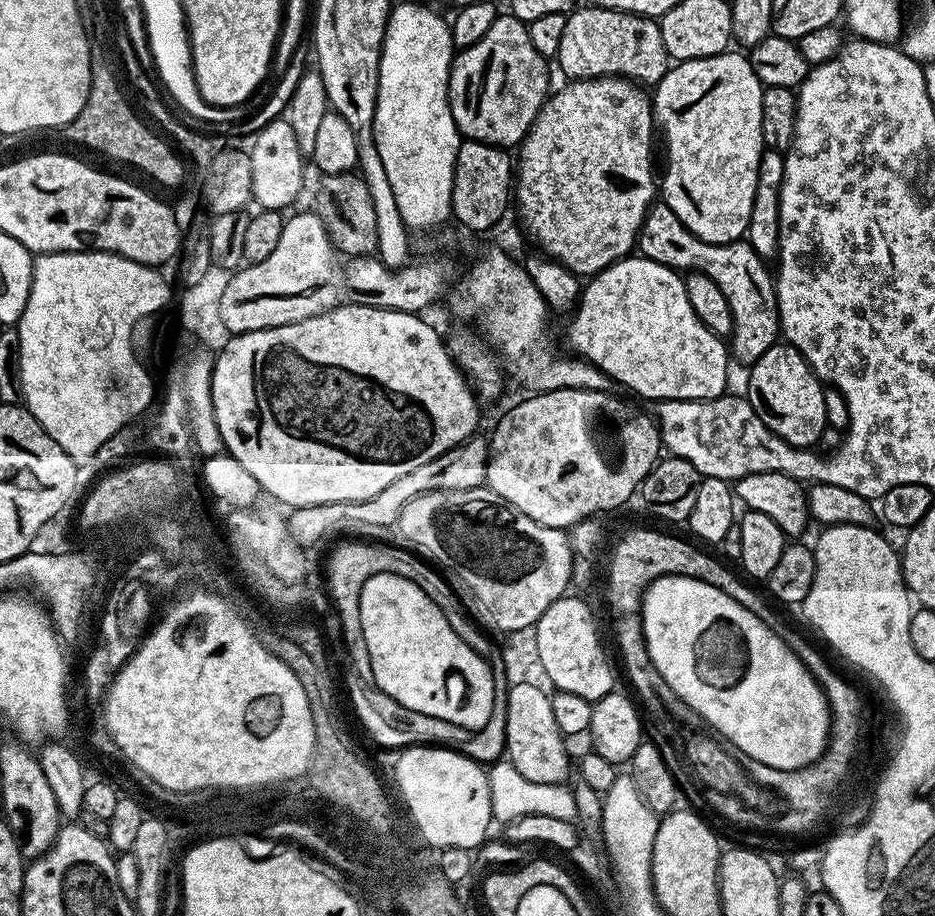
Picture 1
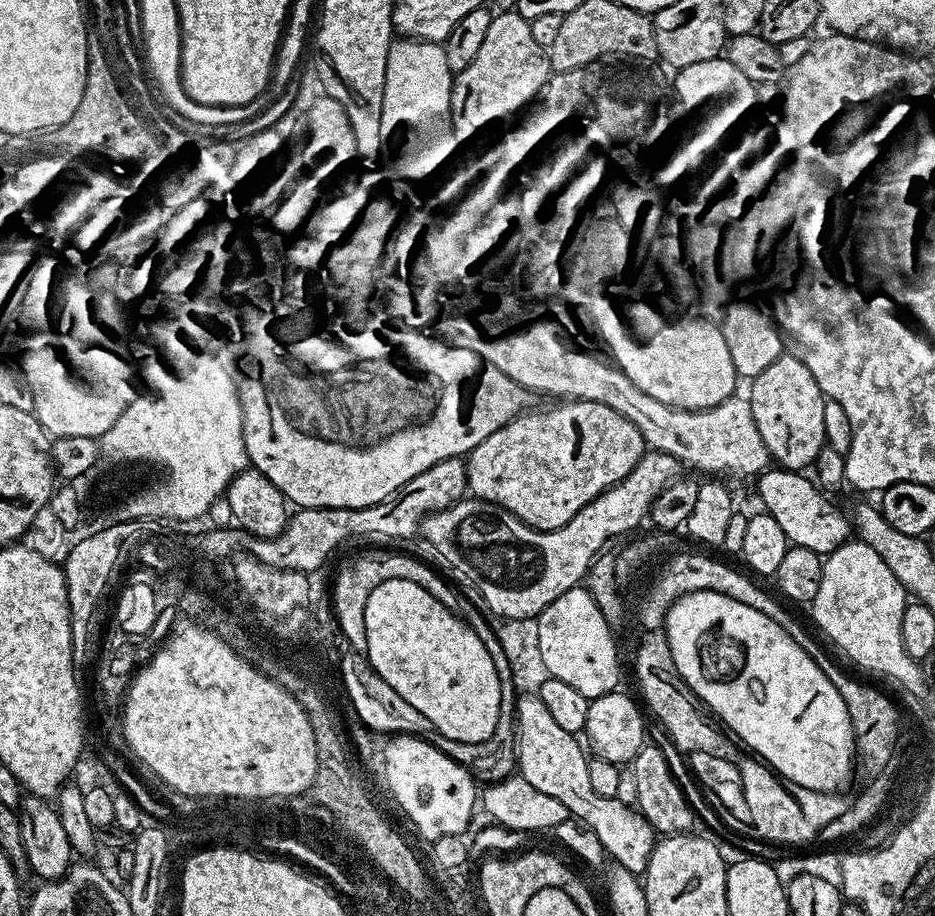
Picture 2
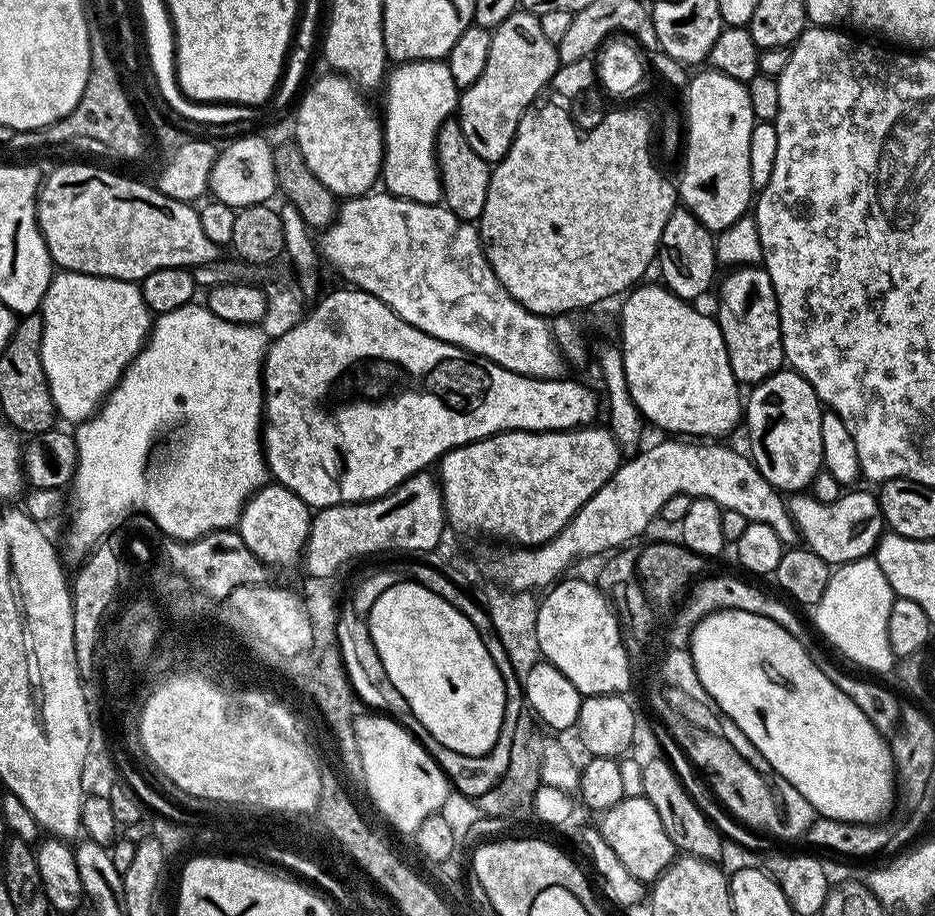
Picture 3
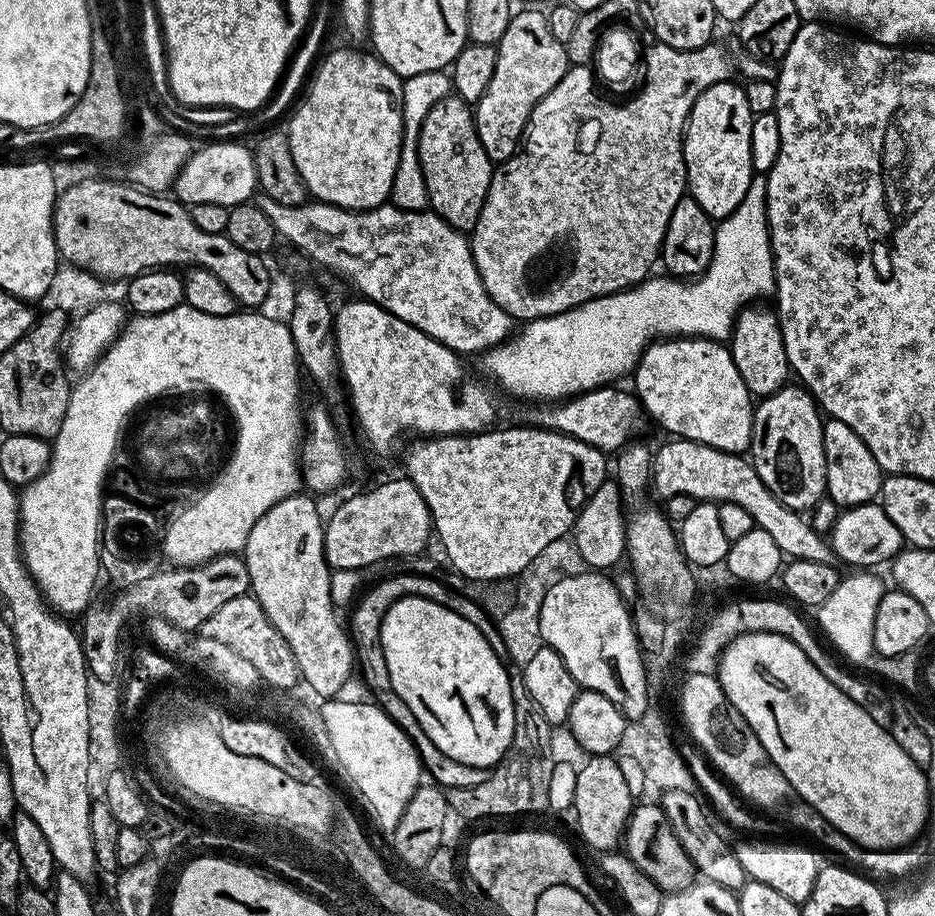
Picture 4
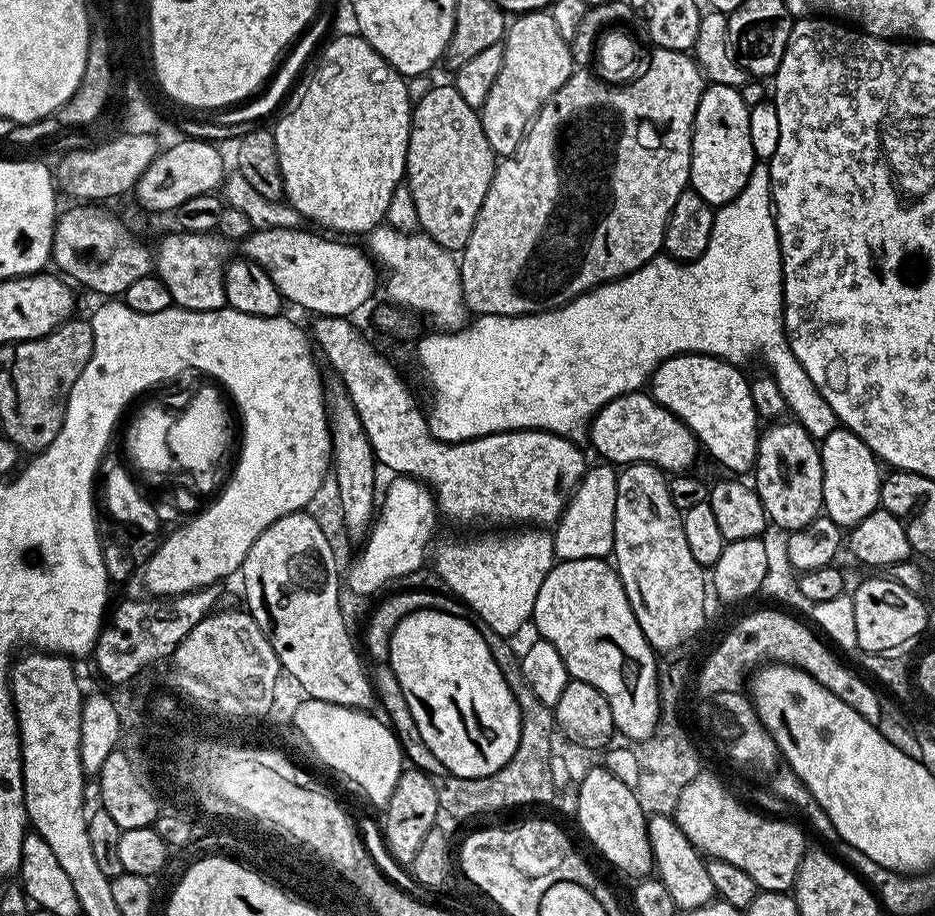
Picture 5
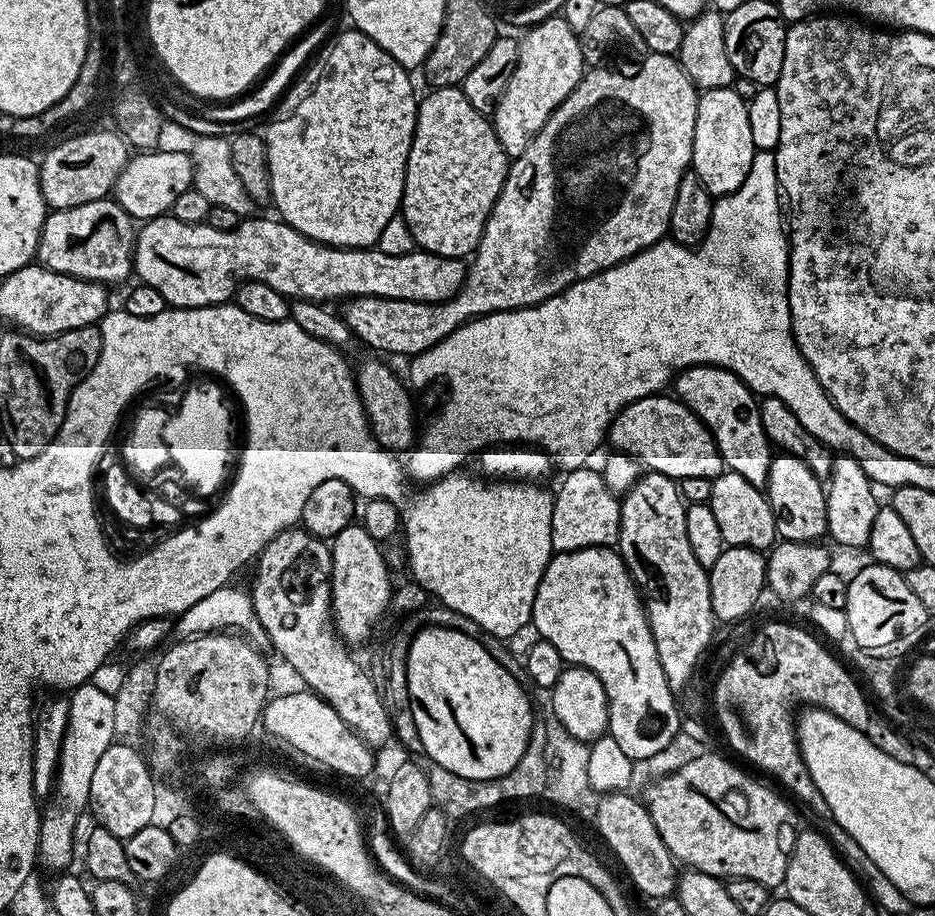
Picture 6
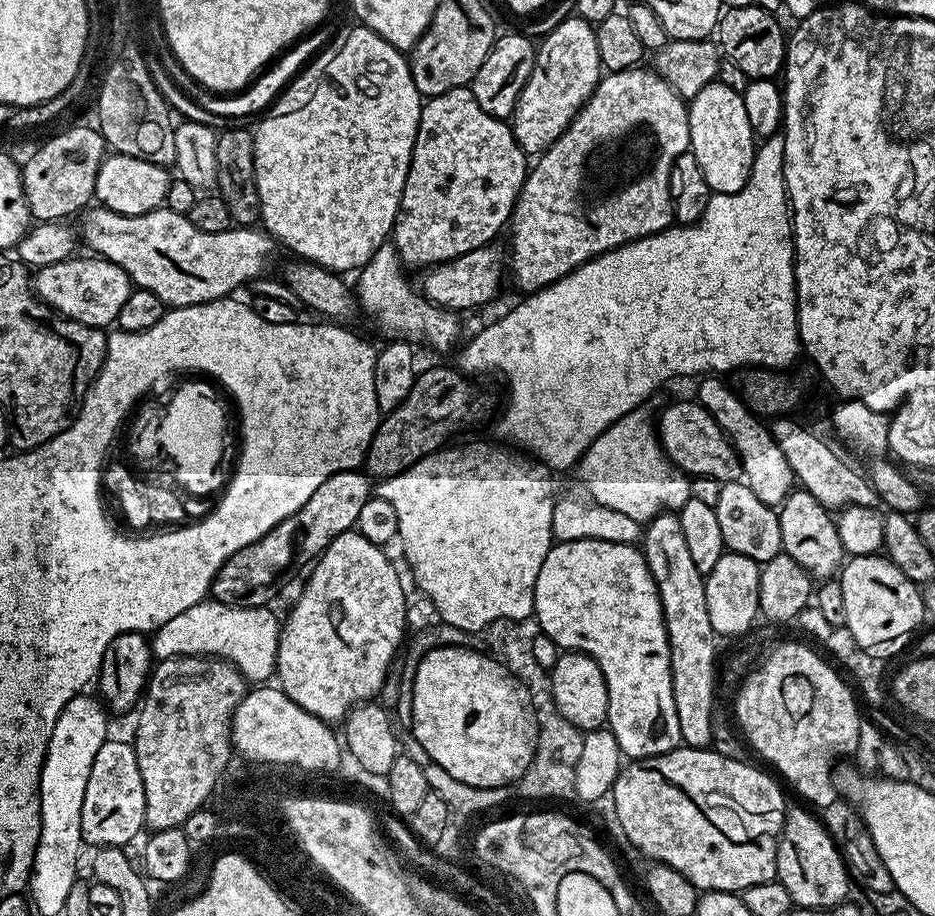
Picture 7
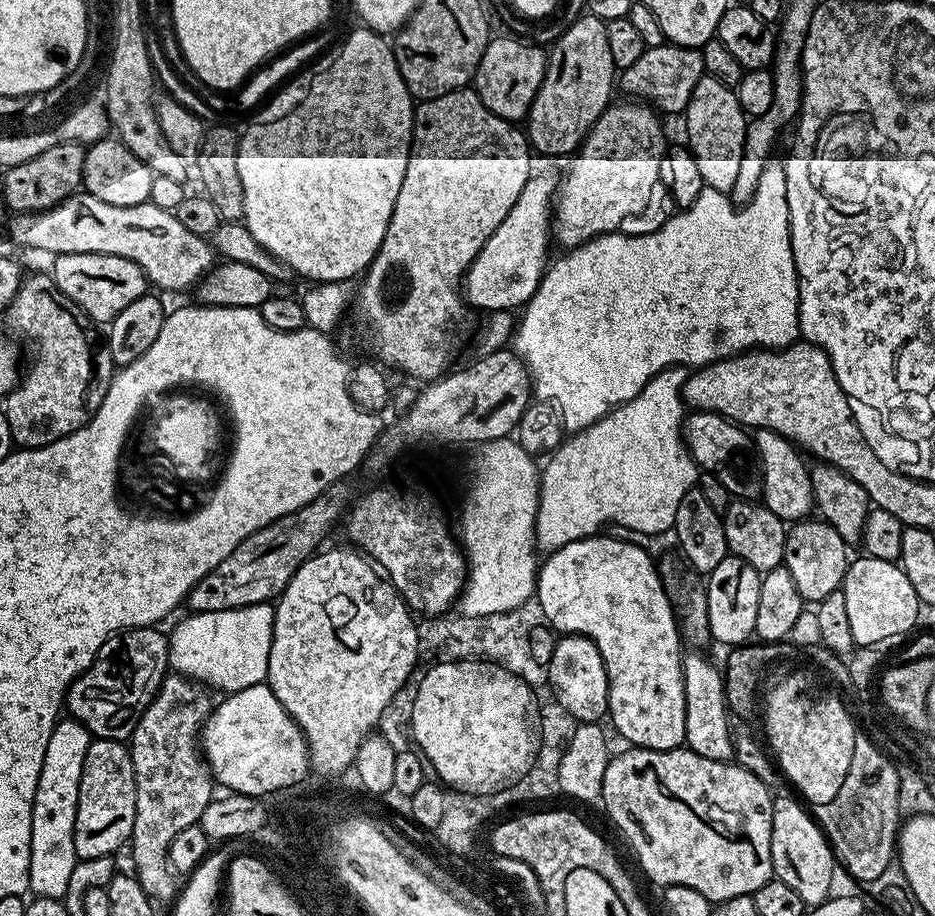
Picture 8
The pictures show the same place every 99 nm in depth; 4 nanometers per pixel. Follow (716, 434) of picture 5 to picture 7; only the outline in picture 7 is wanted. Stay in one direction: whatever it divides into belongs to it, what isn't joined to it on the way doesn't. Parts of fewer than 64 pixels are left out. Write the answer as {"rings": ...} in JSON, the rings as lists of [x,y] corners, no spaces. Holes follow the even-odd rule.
{"rings":[[[708,376],[699,381],[699,404],[717,420],[718,426],[727,433],[729,442],[736,448],[743,479],[750,490],[754,490],[761,502],[778,506],[794,491],[797,483],[796,476],[790,470],[790,462],[786,462],[786,454],[778,450],[778,442],[774,442],[769,425],[748,407],[738,395],[737,389],[735,392],[734,389],[727,388],[721,380],[723,379],[718,376]]]}

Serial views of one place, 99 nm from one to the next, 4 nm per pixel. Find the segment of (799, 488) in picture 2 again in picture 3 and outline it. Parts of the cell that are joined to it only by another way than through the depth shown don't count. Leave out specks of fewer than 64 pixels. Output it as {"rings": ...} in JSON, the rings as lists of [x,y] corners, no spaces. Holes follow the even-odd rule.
{"rings":[[[845,491],[834,502],[818,502],[811,494],[796,494],[787,501],[799,539],[830,566],[869,559],[886,531],[879,499],[868,492]]]}

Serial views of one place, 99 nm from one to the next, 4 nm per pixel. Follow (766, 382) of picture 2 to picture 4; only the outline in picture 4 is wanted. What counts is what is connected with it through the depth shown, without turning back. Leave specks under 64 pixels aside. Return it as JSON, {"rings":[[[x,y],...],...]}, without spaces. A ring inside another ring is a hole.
{"rings":[[[803,386],[792,387],[780,388],[755,405],[750,461],[770,494],[782,506],[804,514],[815,508],[819,500],[825,499],[828,490],[826,454],[822,446],[824,420],[812,393]]]}

